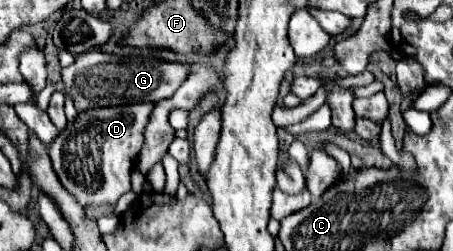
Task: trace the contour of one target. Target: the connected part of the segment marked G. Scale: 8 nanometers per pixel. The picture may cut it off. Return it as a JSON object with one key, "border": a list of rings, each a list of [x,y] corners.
{"border":[[[86,51],[76,57],[70,67],[64,67],[62,81],[66,87],[66,95],[74,99],[78,111],[106,107],[106,105],[122,105],[134,101],[162,101],[174,95],[174,91],[184,83],[188,77],[190,65],[188,63],[168,63],[156,57],[118,57],[104,51]]]}

